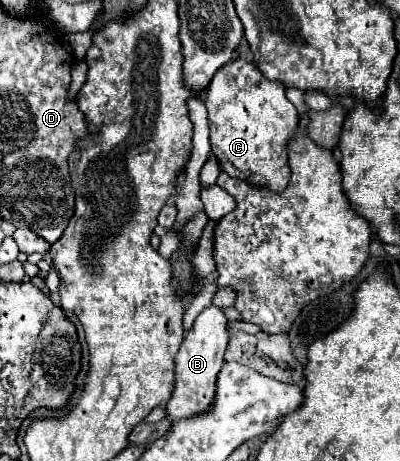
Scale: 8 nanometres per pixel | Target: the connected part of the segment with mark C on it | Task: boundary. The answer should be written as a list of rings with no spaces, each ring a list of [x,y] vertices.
[[[233,59],[215,73],[207,87],[205,105],[211,121],[211,149],[223,171],[253,185],[281,191],[289,181],[287,143],[297,131],[297,109],[285,97],[285,85],[269,81],[251,61]]]

